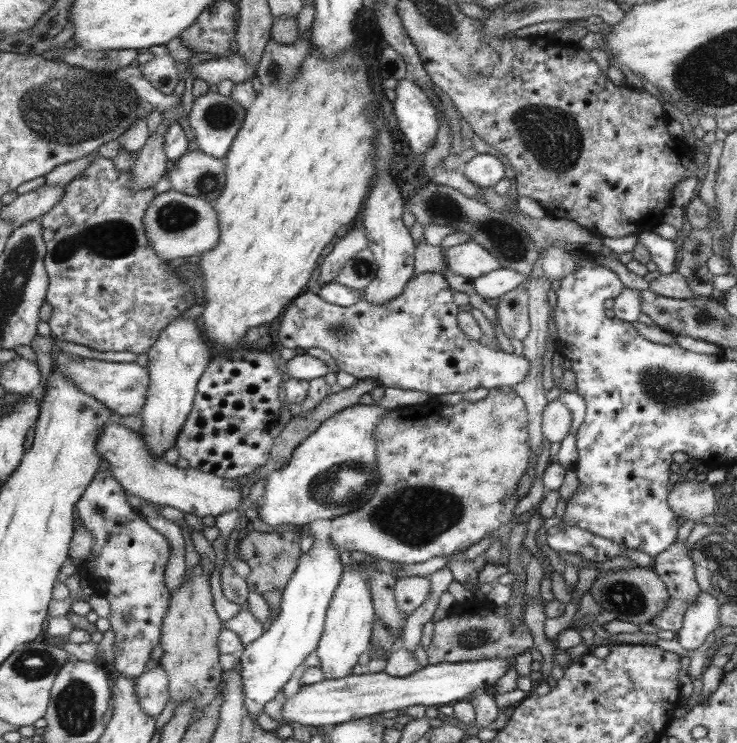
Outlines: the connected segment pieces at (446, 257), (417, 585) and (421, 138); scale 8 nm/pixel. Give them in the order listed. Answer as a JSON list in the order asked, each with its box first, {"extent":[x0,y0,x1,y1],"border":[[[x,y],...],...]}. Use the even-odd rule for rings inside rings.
[{"extent":[442,240,501,280],"border":[[[469,240],[443,251],[442,260],[446,263],[447,269],[468,280],[501,267],[501,264],[495,260],[493,255],[489,254],[488,250],[485,250],[485,247]]]},{"extent":[393,576,431,616],"border":[[[409,576],[398,578],[393,586],[396,608],[404,616],[414,613],[431,593],[430,580],[427,577]]]},{"extent":[393,79,439,157],"border":[[[402,79],[394,88],[393,114],[412,153],[421,157],[432,146],[439,131],[437,111],[424,92]]]}]

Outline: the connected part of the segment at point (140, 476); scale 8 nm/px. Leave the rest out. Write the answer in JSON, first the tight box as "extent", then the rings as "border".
{"extent":[97,424,241,518],"border":[[[109,424],[101,430],[97,451],[107,462],[109,474],[124,486],[127,494],[133,494],[159,506],[171,506],[183,513],[215,518],[223,512],[239,508],[241,486],[237,479],[219,478],[195,467],[177,468],[149,453],[148,446],[138,433],[123,425]]]}

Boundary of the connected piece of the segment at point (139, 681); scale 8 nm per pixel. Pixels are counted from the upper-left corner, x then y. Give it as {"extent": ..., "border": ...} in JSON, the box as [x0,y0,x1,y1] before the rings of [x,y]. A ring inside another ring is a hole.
{"extent":[135,666,168,719],"border":[[[161,666],[145,669],[144,673],[135,679],[135,682],[139,706],[143,708],[145,715],[156,719],[168,699],[168,680],[165,670]]]}

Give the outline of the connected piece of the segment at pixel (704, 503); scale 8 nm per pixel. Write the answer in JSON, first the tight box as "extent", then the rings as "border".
{"extent":[668,481,720,522],"border":[[[683,481],[674,483],[668,496],[668,506],[678,517],[699,522],[702,517],[718,510],[720,502],[715,500],[715,490],[706,481]]]}

